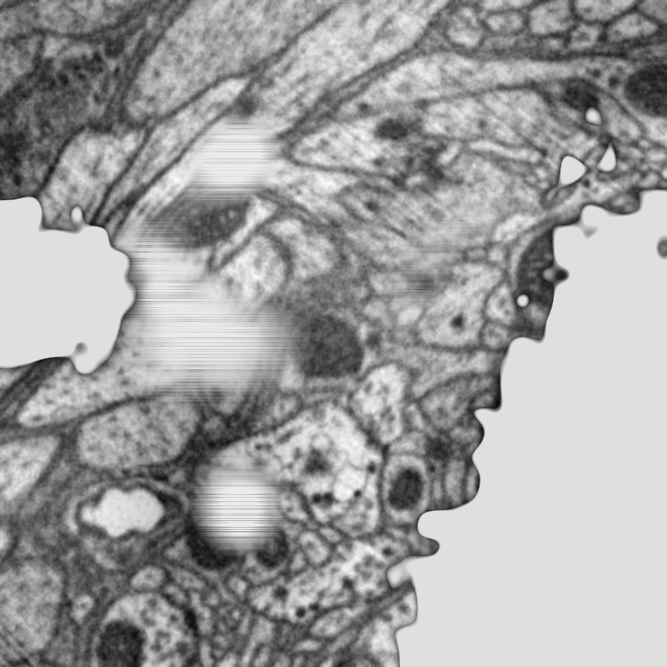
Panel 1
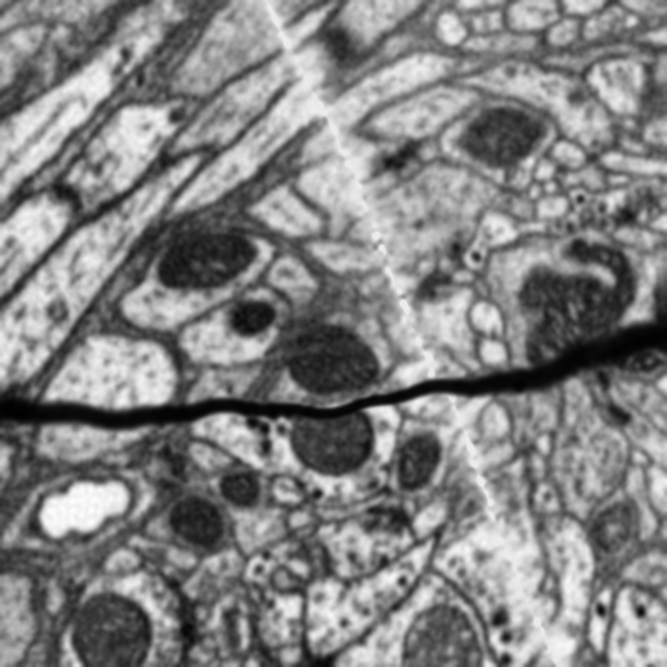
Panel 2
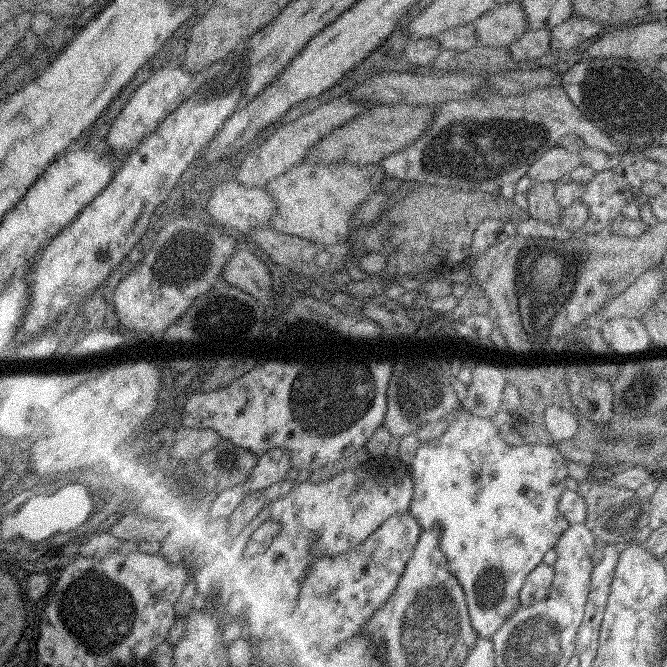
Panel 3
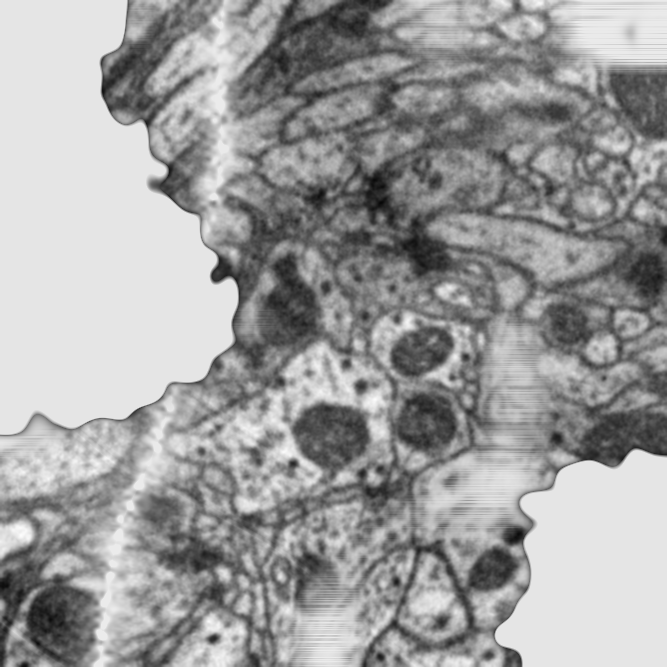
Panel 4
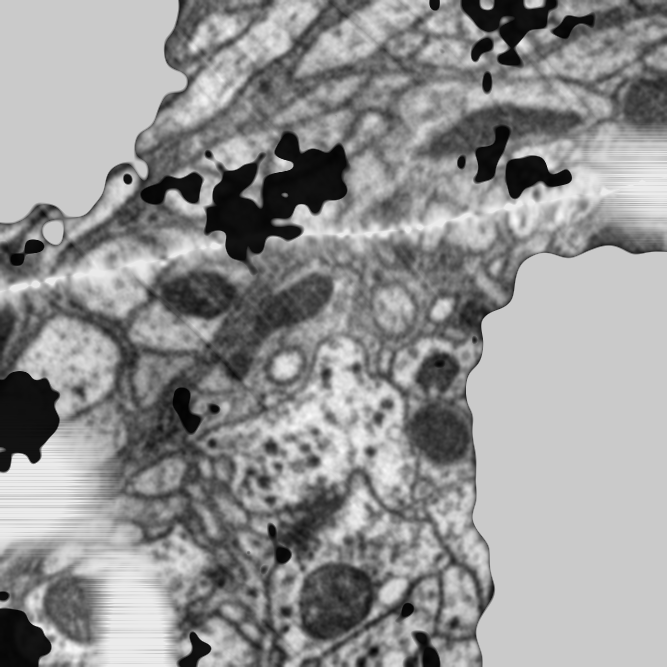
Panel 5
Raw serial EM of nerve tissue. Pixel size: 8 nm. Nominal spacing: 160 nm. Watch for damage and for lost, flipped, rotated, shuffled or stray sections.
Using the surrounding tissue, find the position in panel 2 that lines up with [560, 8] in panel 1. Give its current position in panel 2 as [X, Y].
[558, 2]

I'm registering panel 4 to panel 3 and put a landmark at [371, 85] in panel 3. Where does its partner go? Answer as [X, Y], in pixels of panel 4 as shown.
[372, 61]

